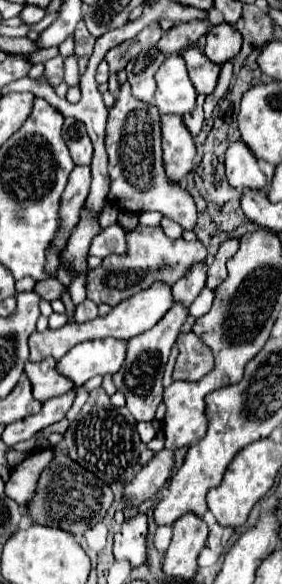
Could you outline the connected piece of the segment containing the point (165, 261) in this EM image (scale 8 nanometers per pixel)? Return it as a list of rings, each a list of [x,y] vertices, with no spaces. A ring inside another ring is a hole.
[[[138,226],[136,230],[132,230],[128,234],[126,240],[128,240],[128,250],[124,256],[112,254],[112,256],[104,258],[98,268],[88,272],[88,278],[86,278],[86,298],[88,300],[92,300],[96,304],[116,306],[122,300],[134,296],[136,292],[148,288],[156,280],[174,284],[190,270],[192,264],[206,260],[206,256],[208,256],[208,252],[200,240],[194,240],[194,242],[186,242],[184,238],[170,240],[160,226],[156,226],[156,228]]]

